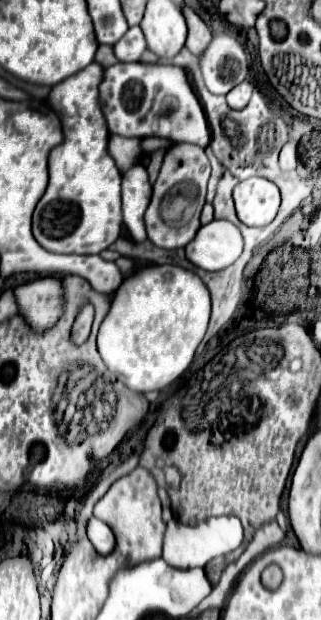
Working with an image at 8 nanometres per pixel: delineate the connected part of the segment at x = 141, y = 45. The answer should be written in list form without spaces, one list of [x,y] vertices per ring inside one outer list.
[[[129,27],[123,39],[119,39],[119,43],[113,45],[115,57],[119,61],[139,61],[145,49],[147,49],[147,43],[145,43],[141,27]]]

